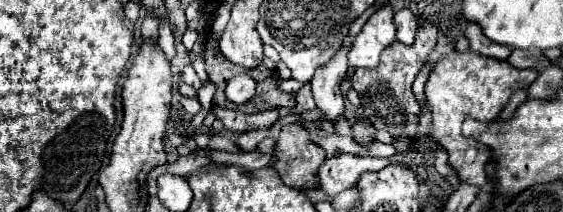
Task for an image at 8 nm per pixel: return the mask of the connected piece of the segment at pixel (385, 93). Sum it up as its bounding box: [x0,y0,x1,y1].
[351,21,437,137]

